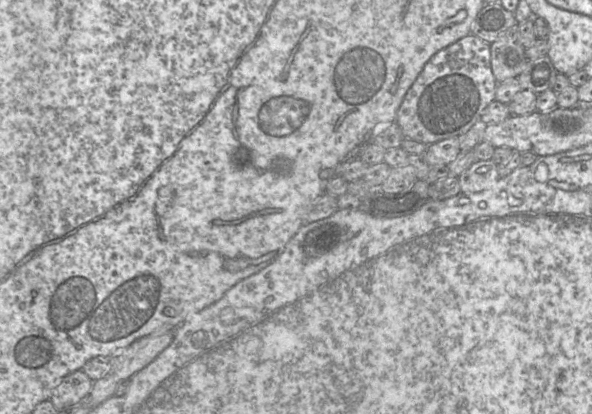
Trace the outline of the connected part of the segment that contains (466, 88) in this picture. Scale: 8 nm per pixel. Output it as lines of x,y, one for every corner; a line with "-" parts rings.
466,35
436,53
406,92
396,114
404,139
426,145
458,137
481,122
483,110
495,100
497,81
491,69
490,44

